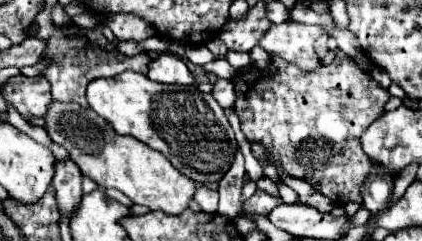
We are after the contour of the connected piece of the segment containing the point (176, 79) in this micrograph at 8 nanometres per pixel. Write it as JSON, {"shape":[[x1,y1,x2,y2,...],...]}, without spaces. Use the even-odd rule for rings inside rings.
{"shape":[[162,53,148,63,148,79,168,85,192,85,194,77,178,55]]}

